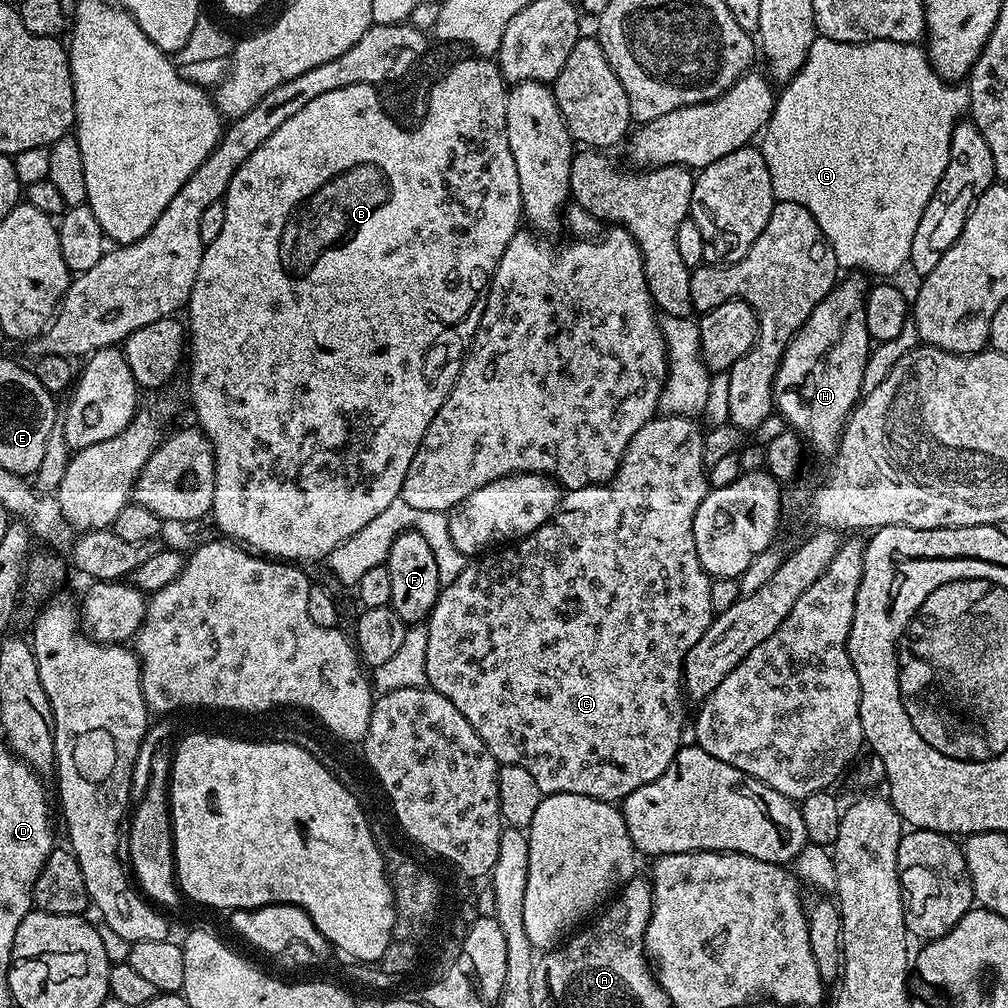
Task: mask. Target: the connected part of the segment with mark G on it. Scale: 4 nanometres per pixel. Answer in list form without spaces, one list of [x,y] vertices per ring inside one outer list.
[[[817,35],[816,40],[810,46],[810,54],[806,56],[806,62],[802,66],[802,70],[798,70],[794,74],[794,78],[779,89],[776,97],[776,105],[772,111],[772,117],[770,118],[770,122],[764,128],[762,139],[759,141],[758,147],[760,153],[766,158],[766,170],[770,170],[770,186],[772,187],[772,193],[776,196],[777,201],[785,200],[786,202],[798,202],[798,206],[806,206],[806,210],[810,210],[810,214],[814,214],[818,226],[822,226],[822,234],[826,234],[826,238],[834,250],[834,258],[841,269],[848,268],[844,270],[864,270],[860,268],[869,268],[870,271],[877,272],[877,274],[880,275],[877,277],[892,278],[892,275],[894,275],[900,267],[905,267],[905,265],[908,264],[910,242],[914,242],[914,230],[918,230],[918,222],[922,222],[922,210],[926,210],[926,202],[930,202],[930,198],[934,194],[934,190],[938,186],[938,182],[942,178],[942,174],[950,162],[950,144],[952,142],[954,130],[956,129],[957,124],[965,119],[968,111],[967,87],[960,82],[943,80],[943,78],[932,69],[932,63],[928,61],[928,53],[920,44],[903,44],[902,42],[890,42],[889,40],[875,40],[874,42],[866,42],[865,44],[847,44],[846,42],[834,42],[830,38]]]

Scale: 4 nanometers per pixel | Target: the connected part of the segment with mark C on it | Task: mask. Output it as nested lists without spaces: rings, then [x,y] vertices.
[[[660,414],[646,422],[624,451],[622,462],[618,470],[612,476],[607,484],[591,484],[585,488],[573,488],[565,491],[560,498],[560,505],[556,508],[556,513],[548,523],[542,525],[537,532],[532,532],[528,536],[523,536],[521,540],[509,543],[499,550],[489,551],[479,558],[473,559],[454,578],[454,582],[443,585],[440,589],[440,596],[436,600],[434,610],[426,621],[428,637],[426,638],[426,678],[428,679],[427,687],[442,694],[443,698],[448,698],[450,702],[458,708],[463,718],[466,718],[470,726],[477,732],[478,737],[494,754],[494,758],[501,765],[517,764],[522,766],[522,770],[534,774],[534,782],[538,782],[538,790],[541,794],[549,792],[561,792],[562,794],[586,794],[595,800],[606,800],[609,802],[623,802],[638,786],[646,786],[646,782],[654,782],[658,774],[662,774],[670,766],[670,762],[676,757],[676,751],[682,746],[680,740],[684,736],[684,704],[685,697],[682,695],[682,681],[684,679],[684,659],[686,654],[690,654],[690,646],[706,634],[706,630],[712,625],[714,613],[712,610],[712,580],[708,571],[698,562],[698,550],[694,546],[694,514],[698,514],[698,506],[704,501],[710,489],[708,487],[708,478],[706,475],[706,465],[704,463],[704,433],[705,429],[691,416],[673,416],[671,414]]]

